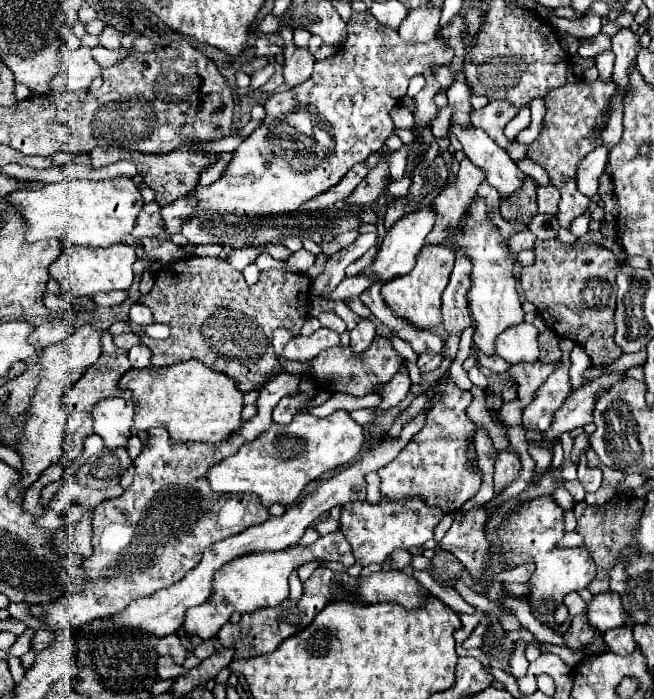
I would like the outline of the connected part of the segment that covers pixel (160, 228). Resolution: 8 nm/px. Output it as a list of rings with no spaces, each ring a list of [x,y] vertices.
[[[142,212],[138,216],[138,226],[134,228],[134,238],[140,240],[140,236],[160,236],[160,234],[166,234],[166,228],[164,228],[164,220],[162,216],[156,212],[156,214],[148,214],[148,212]]]

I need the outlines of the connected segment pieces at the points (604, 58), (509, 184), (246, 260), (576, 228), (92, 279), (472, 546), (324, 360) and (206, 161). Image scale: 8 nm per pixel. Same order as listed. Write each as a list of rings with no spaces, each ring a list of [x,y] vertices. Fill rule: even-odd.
[[[606,50],[606,52],[600,52],[596,58],[596,68],[600,72],[600,78],[602,80],[610,80],[612,76],[612,66],[614,66],[614,54],[612,50]]]
[[[452,124],[450,134],[460,140],[470,162],[486,172],[486,180],[500,192],[500,198],[506,198],[520,188],[524,174],[488,134],[482,134],[482,130],[474,126],[462,128],[460,124]]]
[[[264,246],[262,248],[238,248],[229,254],[228,259],[233,268],[243,271],[245,266],[254,262],[262,253],[264,253]]]
[[[581,215],[578,218],[574,219],[570,226],[570,232],[574,234],[577,237],[581,237],[585,235],[589,230],[589,225],[591,219],[590,216],[587,215]],[[588,217],[588,218],[584,218]]]
[[[118,244],[110,248],[90,248],[90,246],[66,246],[62,254],[50,264],[50,276],[58,280],[62,292],[72,296],[94,296],[98,292],[128,290],[134,280],[132,266],[136,262],[136,252],[128,244]]]
[[[482,506],[468,510],[462,520],[456,520],[440,540],[440,548],[450,550],[470,570],[474,580],[480,580],[482,570],[490,562],[490,544],[484,536],[488,514],[490,510],[484,510]]]
[[[376,336],[374,342],[368,346],[368,350],[364,350],[362,354],[354,354],[350,346],[334,346],[322,354],[318,354],[318,358],[312,358],[308,362],[304,362],[310,372],[308,376],[312,378],[312,382],[316,386],[320,386],[320,390],[326,392],[346,392],[352,396],[364,396],[370,394],[372,388],[376,384],[386,384],[392,380],[392,376],[398,372],[400,368],[400,354],[392,348],[392,344],[382,338]]]
[[[190,144],[190,146],[180,146],[168,154],[144,154],[144,152],[134,152],[134,150],[126,150],[126,148],[98,148],[98,150],[90,150],[88,152],[92,166],[100,168],[100,166],[108,166],[116,160],[128,160],[132,164],[138,166],[138,172],[144,174],[144,182],[156,192],[156,200],[160,206],[174,202],[178,196],[188,194],[190,190],[194,190],[198,186],[198,178],[200,172],[216,162],[216,156],[206,156],[202,154],[202,144]]]

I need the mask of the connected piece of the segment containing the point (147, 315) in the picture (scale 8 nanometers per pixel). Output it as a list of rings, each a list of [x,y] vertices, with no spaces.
[[[132,304],[130,308],[130,320],[136,324],[136,326],[146,326],[146,324],[152,324],[152,310],[146,306],[146,304]]]

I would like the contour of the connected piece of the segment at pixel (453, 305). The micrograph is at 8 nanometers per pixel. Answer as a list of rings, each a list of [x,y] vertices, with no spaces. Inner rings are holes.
[[[456,254],[456,266],[450,274],[450,284],[442,294],[442,316],[444,316],[442,324],[452,334],[460,334],[464,328],[472,326],[466,302],[466,286],[470,286],[468,276],[470,276],[470,260],[462,258],[462,254]]]

